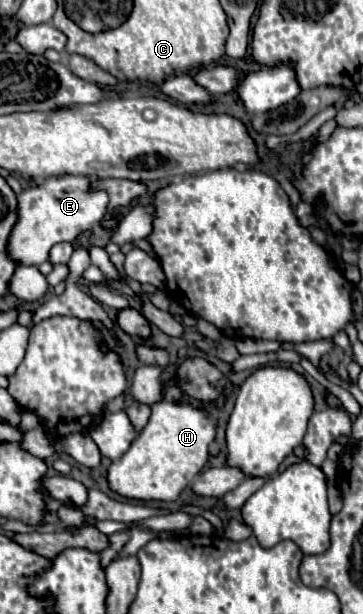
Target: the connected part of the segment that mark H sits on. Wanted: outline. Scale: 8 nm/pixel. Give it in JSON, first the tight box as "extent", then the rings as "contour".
{"extent":[108,402,216,502],"contour":[[[158,402],[146,428],[134,438],[130,450],[108,468],[108,486],[116,494],[132,500],[174,502],[180,492],[200,474],[208,460],[208,446],[216,438],[216,420],[204,408],[190,402]]]}

